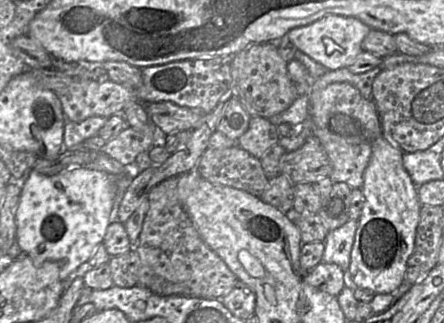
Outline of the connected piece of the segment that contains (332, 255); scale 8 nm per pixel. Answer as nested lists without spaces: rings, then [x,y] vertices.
[[[349,219],[341,227],[328,232],[323,242],[324,252],[322,263],[336,264],[347,273],[357,223],[358,221]]]

